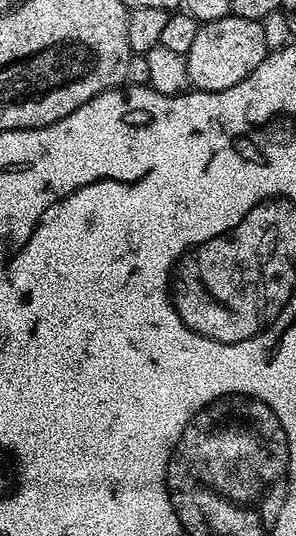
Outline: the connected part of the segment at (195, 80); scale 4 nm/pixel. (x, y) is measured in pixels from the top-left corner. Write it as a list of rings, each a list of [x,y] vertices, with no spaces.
[[[221,18],[199,25],[196,41],[186,53],[190,85],[196,90],[223,90],[240,84],[267,56],[262,23],[243,18]]]

